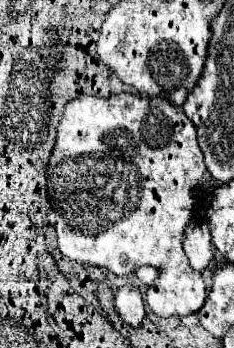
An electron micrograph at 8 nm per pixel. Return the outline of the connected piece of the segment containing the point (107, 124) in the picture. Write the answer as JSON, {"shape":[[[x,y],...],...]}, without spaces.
{"shape":[[[132,93],[110,95],[106,99],[84,95],[84,97],[70,101],[64,107],[64,113],[56,127],[56,145],[52,149],[52,155],[48,161],[48,171],[46,171],[46,189],[48,189],[50,203],[52,203],[50,207],[54,213],[54,227],[56,227],[60,253],[64,257],[74,259],[84,265],[106,267],[110,273],[130,273],[136,267],[152,265],[160,271],[160,277],[146,291],[146,303],[148,303],[150,311],[158,317],[172,317],[172,315],[182,317],[182,315],[198,313],[206,301],[206,287],[204,287],[202,275],[196,269],[192,269],[188,265],[188,257],[184,257],[182,231],[192,221],[192,215],[196,215],[196,181],[202,181],[202,179],[212,181],[212,177],[208,177],[208,169],[204,165],[204,155],[200,153],[200,147],[196,145],[196,129],[194,129],[192,121],[188,121],[188,117],[184,117],[184,111],[180,107],[174,107],[170,101],[164,101],[160,97],[140,97],[140,95],[132,95]]]}

